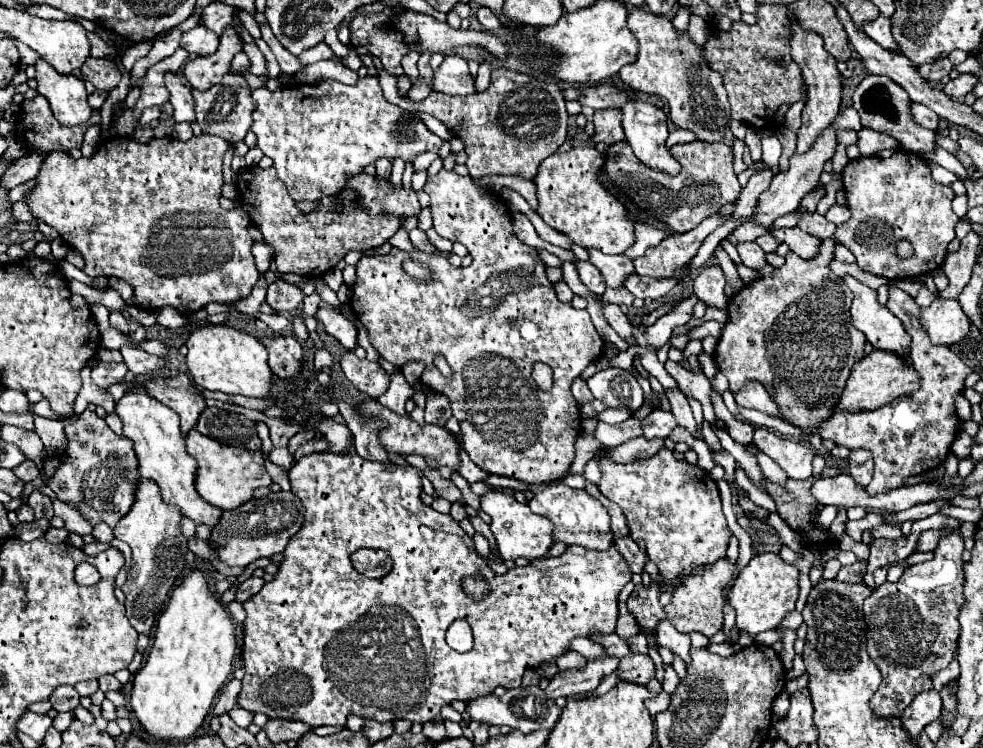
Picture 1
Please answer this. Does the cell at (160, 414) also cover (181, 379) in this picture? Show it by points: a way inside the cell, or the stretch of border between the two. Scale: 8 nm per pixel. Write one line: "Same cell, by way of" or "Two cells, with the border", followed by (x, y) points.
Two cells, with the border (144, 391), (160, 401), (160, 403), (170, 407), (172, 411), (179, 415), (180, 429), (185, 436)

